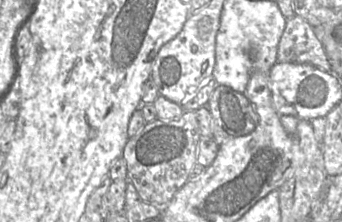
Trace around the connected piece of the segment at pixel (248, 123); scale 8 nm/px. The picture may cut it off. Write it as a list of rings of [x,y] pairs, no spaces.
[[[225,85],[214,89],[207,107],[212,115],[213,138],[219,145],[252,133],[259,124],[259,115],[247,96]]]

